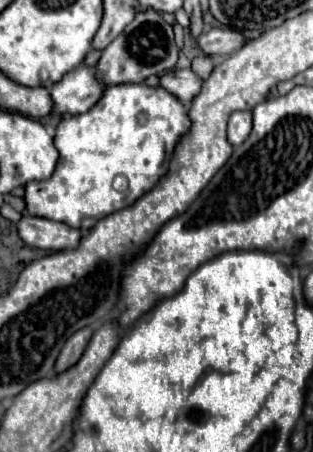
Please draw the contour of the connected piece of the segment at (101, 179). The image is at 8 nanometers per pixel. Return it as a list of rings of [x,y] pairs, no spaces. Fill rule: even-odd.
[[[109,86],[103,98],[85,114],[65,114],[57,124],[55,146],[59,142],[59,162],[51,178],[43,182],[29,182],[25,186],[25,208],[31,216],[65,222],[81,228],[83,222],[101,220],[103,216],[131,206],[139,196],[149,192],[169,170],[173,148],[181,134],[189,130],[189,116],[185,106],[161,86]]]

